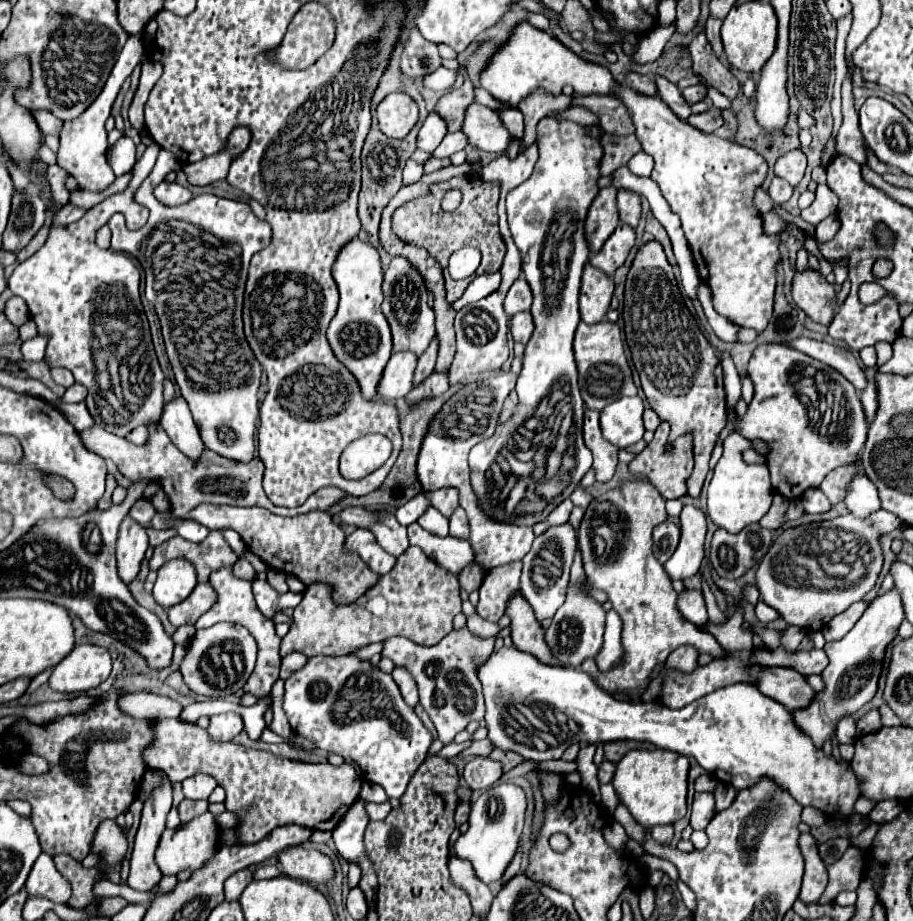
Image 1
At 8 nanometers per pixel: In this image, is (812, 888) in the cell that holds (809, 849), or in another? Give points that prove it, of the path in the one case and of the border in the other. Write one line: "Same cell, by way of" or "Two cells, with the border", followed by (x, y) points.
Same cell, by way of (810, 869)

